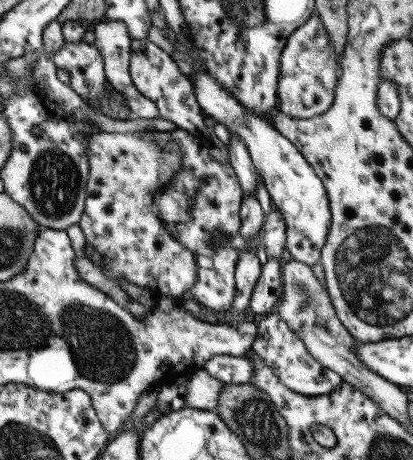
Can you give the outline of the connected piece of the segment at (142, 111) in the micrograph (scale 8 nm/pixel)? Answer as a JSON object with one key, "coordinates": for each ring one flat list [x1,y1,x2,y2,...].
{"coordinates":[[103,19,92,26,91,32,94,34,93,45,96,47,96,50,100,52,100,56,102,56,104,76,106,76,108,83,123,95,131,116,138,118,160,117,154,103,150,102,150,100,146,99,142,94,138,93,138,90,136,90,136,87,132,84,129,76,131,40,130,35,128,35,128,31,126,31,126,24,120,20,106,21]]}

